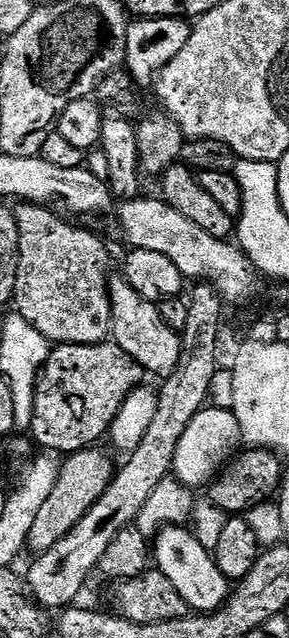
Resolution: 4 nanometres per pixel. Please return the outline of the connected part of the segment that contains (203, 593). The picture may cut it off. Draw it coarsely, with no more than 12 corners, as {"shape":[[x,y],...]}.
{"shape":[[165,526],[153,560],[196,613],[223,606],[231,584],[190,529]]}

